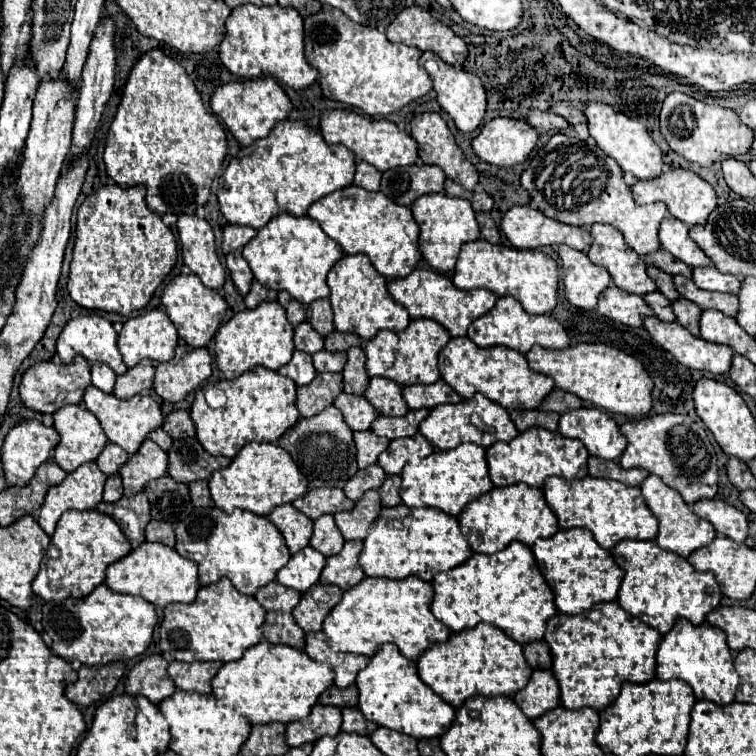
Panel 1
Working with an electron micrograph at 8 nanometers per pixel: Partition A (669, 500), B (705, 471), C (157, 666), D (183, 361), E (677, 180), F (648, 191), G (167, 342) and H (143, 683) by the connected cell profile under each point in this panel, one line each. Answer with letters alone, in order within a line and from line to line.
A
B
C H
D
E F
G

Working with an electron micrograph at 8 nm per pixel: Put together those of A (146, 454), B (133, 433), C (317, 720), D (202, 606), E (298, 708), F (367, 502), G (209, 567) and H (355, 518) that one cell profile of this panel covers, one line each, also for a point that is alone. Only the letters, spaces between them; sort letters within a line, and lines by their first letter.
A
B
C
D
E
F H
G

